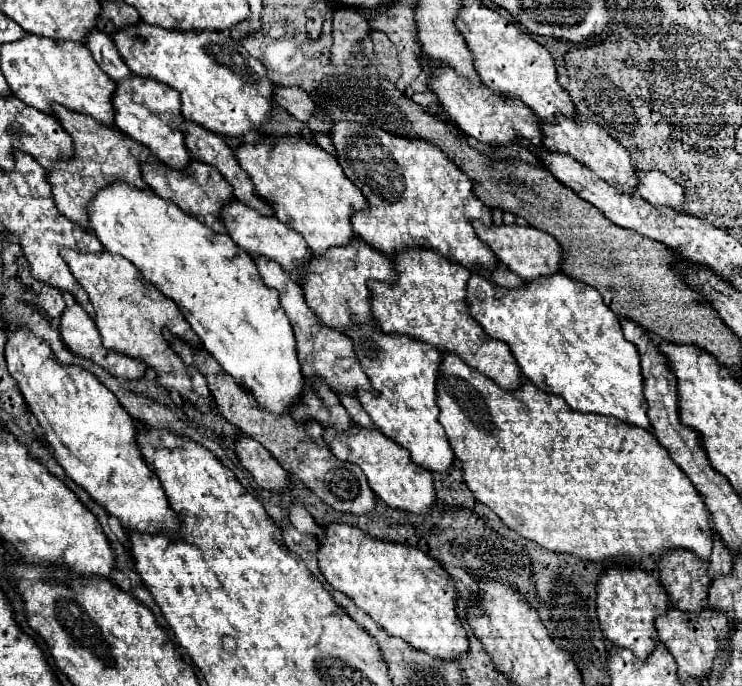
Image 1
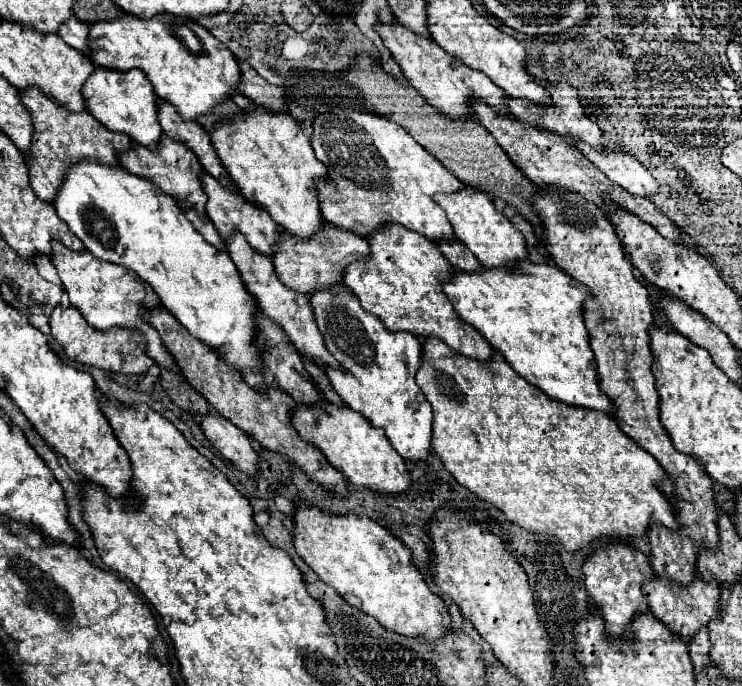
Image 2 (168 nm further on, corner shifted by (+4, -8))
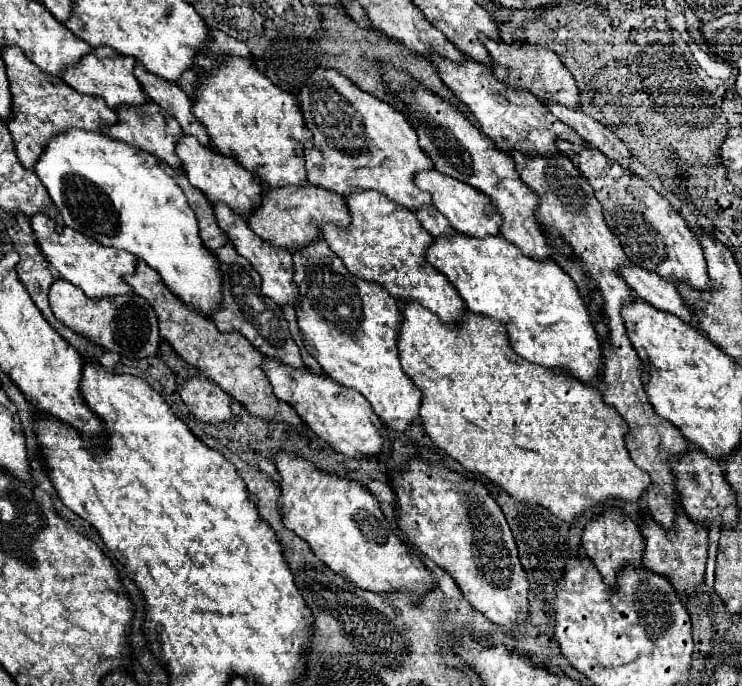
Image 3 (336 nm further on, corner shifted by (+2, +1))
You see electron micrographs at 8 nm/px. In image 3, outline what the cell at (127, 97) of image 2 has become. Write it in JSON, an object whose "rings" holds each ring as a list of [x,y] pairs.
{"rings":[[[99,46],[93,48],[87,56],[83,56],[75,66],[67,68],[63,72],[63,82],[69,84],[73,90],[81,92],[81,94],[93,94],[93,96],[101,96],[109,108],[117,108],[121,104],[131,104],[131,106],[139,106],[147,100],[143,88],[139,86],[135,74],[133,74],[133,66],[135,66],[135,58],[131,56],[121,56],[115,50],[107,48],[107,46]]]}

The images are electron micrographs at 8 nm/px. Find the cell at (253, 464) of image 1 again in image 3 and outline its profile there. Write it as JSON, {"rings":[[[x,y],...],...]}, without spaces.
{"rings":[[[193,376],[181,382],[179,396],[187,408],[207,424],[221,424],[231,418],[229,396],[205,376]]]}

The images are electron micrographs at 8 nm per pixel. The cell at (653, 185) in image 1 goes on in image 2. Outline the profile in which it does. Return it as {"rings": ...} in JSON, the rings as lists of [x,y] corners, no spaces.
{"rings":[[[583,141],[577,143],[577,147],[597,169],[601,169],[609,177],[609,181],[621,185],[625,191],[647,199],[651,199],[657,193],[657,179],[653,179],[653,175],[635,157],[609,149],[595,151],[591,145],[585,145]]]}

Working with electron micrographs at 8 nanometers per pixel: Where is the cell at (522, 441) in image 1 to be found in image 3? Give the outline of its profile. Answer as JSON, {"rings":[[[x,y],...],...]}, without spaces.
{"rings":[[[407,300],[401,310],[397,348],[403,372],[421,390],[419,416],[427,436],[465,470],[483,474],[521,502],[541,504],[565,522],[605,500],[639,500],[649,476],[635,466],[627,444],[623,418],[611,410],[591,384],[571,380],[567,372],[531,364],[515,354],[503,322],[465,312],[457,326],[445,326],[419,302]]]}

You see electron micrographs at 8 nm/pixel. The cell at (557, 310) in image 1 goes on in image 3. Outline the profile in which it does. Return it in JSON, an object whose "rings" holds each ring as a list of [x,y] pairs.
{"rings":[[[455,232],[453,236],[435,238],[431,248],[427,248],[425,252],[425,260],[451,280],[451,284],[455,286],[455,290],[471,312],[499,318],[505,324],[511,346],[521,358],[545,368],[563,366],[571,372],[571,376],[587,384],[597,376],[601,366],[601,344],[591,324],[591,316],[583,298],[579,296],[573,278],[565,274],[553,260],[537,262],[525,256],[515,244],[505,240],[501,234],[489,236],[487,240],[471,240],[471,236],[459,236],[459,232]]]}

